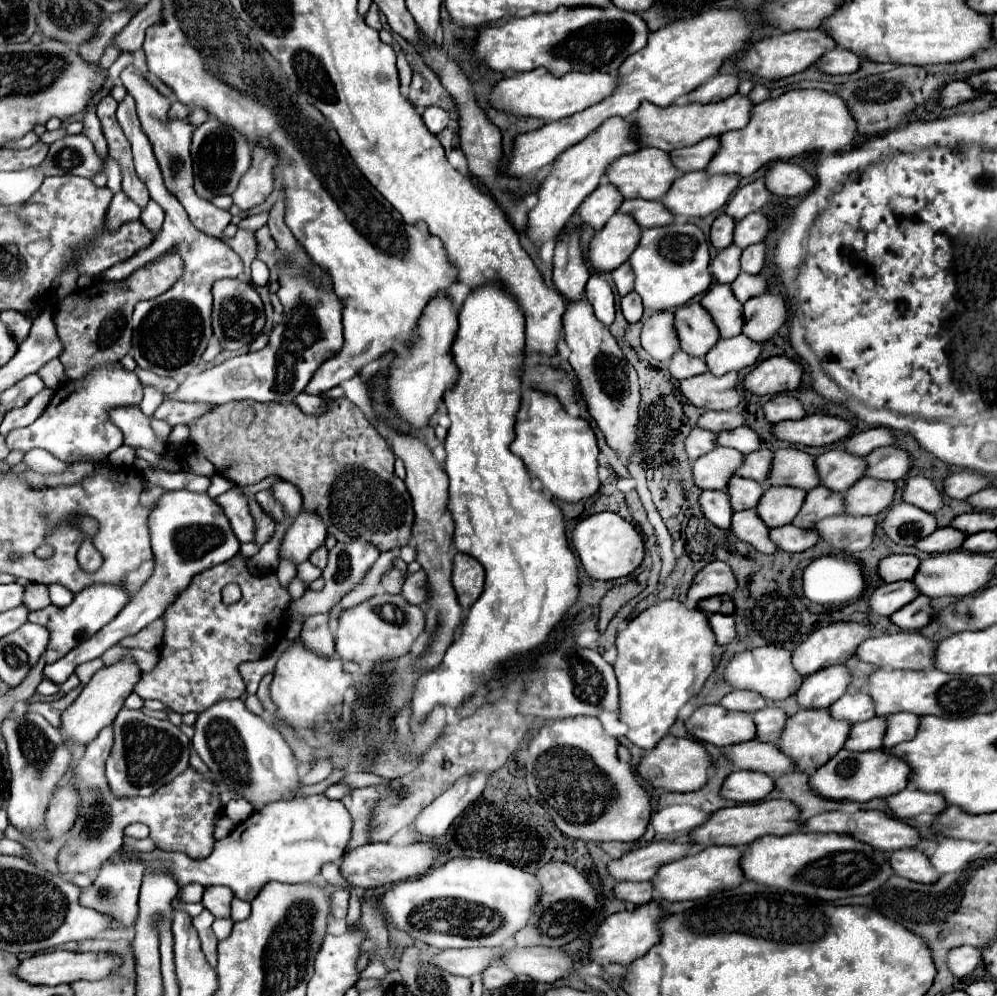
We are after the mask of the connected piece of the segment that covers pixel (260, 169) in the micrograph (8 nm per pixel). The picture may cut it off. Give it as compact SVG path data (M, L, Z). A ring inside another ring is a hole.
M253 147L251 149L251 167L249 171L241 177L239 187L231 193L233 203L247 211L260 205L269 197L273 191L274 178L273 165L275 165L277 157L271 155L269 149L263 147Z

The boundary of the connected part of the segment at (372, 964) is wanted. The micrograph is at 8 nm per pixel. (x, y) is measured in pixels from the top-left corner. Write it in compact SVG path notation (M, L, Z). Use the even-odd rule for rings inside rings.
M370 961L368 966L360 973L359 979L374 978L380 980L389 971L387 968L379 961Z

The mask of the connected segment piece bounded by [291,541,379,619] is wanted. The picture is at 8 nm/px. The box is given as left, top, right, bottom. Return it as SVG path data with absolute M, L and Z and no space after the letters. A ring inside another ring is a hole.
M365 541L337 543L329 551L329 561L323 571L325 589L323 591L305 591L303 599L299 599L299 603L291 605L291 619L295 619L297 615L307 619L309 615L315 615L315 613L329 613L333 609L333 605L339 603L339 599L343 599L343 595L347 591L351 591L353 587L357 587L363 581L363 575L371 569L371 565L377 561L377 557L379 557L379 549L371 547L371 543L365 543Z

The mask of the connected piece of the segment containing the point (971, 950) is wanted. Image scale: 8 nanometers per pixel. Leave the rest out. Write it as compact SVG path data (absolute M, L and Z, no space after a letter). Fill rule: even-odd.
M955 947L947 955L947 967L955 977L969 975L981 963L981 951L977 947Z

